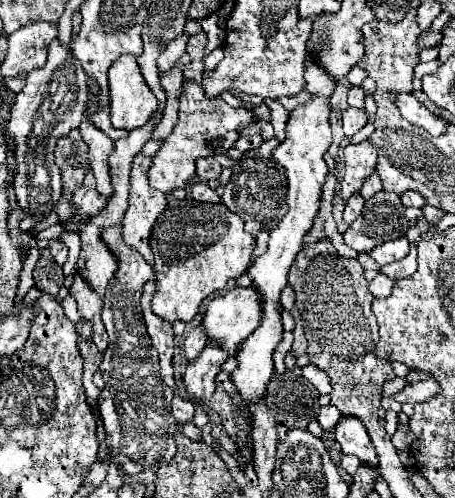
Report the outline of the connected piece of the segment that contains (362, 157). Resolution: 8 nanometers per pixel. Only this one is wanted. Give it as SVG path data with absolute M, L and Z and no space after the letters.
M365 140L361 144L347 144L343 148L343 180L341 180L341 196L349 200L349 196L361 190L365 178L375 172L377 150Z

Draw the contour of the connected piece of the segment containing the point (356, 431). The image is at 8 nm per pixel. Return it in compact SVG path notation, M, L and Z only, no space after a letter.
M341 416L337 422L337 442L341 444L343 454L355 454L363 466L377 468L377 454L371 444L371 438L355 416Z

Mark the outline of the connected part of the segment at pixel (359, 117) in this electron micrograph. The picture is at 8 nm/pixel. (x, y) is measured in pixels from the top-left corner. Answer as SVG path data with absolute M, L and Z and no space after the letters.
M349 108L343 112L343 132L347 138L351 138L355 132L359 132L365 124L369 122L369 114L367 110L359 110L359 108Z

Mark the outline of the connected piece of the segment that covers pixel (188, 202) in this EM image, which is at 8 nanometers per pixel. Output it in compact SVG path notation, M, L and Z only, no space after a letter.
M167 198L167 208L157 218L149 236L157 290L151 310L167 322L191 322L205 298L221 292L225 284L239 278L251 262L255 238L243 230L243 220L223 204L195 202L193 198Z

